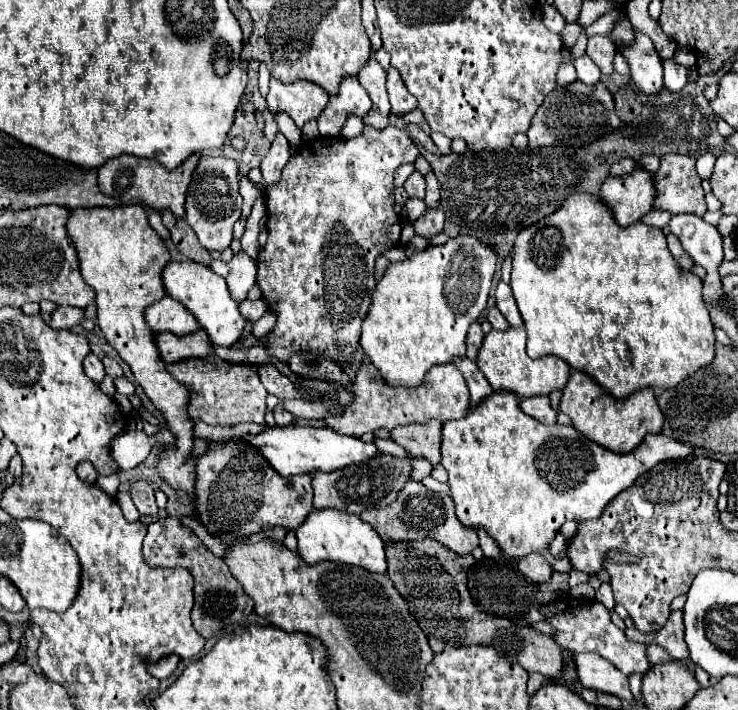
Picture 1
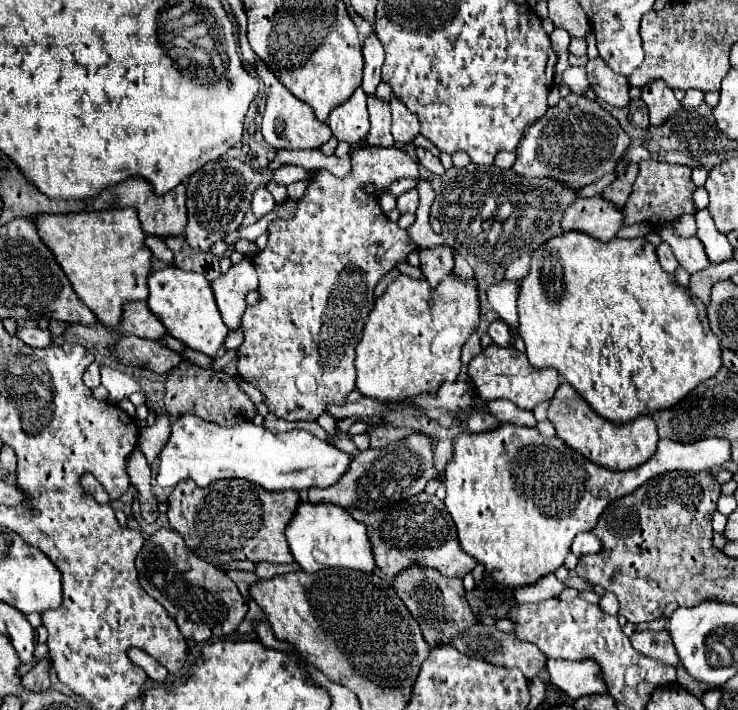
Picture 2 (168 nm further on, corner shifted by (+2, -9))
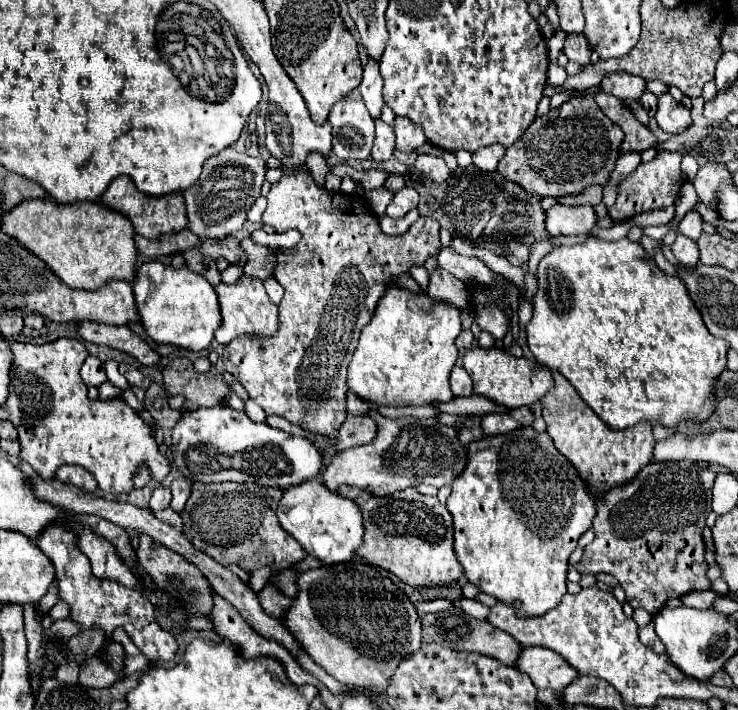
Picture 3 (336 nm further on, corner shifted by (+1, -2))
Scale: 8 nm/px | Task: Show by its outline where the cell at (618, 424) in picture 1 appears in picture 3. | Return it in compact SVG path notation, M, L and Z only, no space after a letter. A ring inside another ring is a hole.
M554 372L554 382L554 388L542 398L546 434L552 438L558 452L562 452L572 462L578 476L586 480L590 492L598 494L598 500L602 500L606 492L610 492L610 488L634 480L636 472L652 462L652 426L648 422L638 422L636 426L626 428L622 432L612 430L584 404L574 386L562 376L558 376L558 372Z

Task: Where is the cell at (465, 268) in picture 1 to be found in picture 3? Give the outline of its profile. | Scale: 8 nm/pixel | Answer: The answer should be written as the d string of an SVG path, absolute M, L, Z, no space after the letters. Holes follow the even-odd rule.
M390 288L382 296L370 324L360 334L358 348L356 348L350 368L348 368L350 392L354 392L358 398L362 398L370 404L394 406L394 408L424 406L424 404L432 404L432 402L452 400L454 394L450 392L448 378L450 378L450 372L452 372L456 356L458 356L454 340L460 334L460 330L462 330L460 310L450 308L442 302L434 304L426 294L412 298L410 292L404 288Z

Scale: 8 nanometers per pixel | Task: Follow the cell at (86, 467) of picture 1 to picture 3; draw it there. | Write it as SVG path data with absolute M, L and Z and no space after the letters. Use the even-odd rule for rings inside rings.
M62 466L62 468L56 472L54 478L62 480L62 482L68 482L68 484L74 484L74 486L86 490L86 492L94 492L94 490L98 488L92 472L84 470L82 466Z

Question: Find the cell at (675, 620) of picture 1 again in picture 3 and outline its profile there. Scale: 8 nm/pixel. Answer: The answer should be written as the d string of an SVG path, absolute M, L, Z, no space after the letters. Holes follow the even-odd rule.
M650 622L646 628L640 628L638 634L640 634L640 642L644 646L648 646L656 654L664 654L664 644L658 640L658 636L654 632L654 622Z

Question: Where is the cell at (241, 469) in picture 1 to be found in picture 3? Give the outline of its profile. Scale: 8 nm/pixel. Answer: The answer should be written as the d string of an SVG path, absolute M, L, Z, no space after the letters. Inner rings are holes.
M202 484L192 486L192 494L180 512L184 522L184 534L188 540L222 566L238 564L242 570L252 572L262 566L272 566L274 572L286 570L306 558L306 550L282 530L276 508L282 498L282 490L264 488L258 484Z

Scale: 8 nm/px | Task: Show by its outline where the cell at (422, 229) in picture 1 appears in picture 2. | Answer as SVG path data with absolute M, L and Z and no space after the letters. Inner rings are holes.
M447 245L421 247L419 251L421 271L431 285L437 285L453 269L453 249Z

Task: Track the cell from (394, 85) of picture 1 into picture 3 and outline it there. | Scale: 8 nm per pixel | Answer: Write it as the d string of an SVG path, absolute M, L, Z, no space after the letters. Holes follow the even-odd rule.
M396 118L394 122L394 134L396 134L396 148L400 152L414 152L426 142L426 136L420 126L412 124L408 118Z

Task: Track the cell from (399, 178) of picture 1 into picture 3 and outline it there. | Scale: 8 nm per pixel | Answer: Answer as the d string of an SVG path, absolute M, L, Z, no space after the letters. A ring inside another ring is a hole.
M226 148L218 156L206 160L198 182L184 192L190 230L200 238L224 238L238 232L246 222L246 212L260 196L264 172L264 160L236 152L234 148Z

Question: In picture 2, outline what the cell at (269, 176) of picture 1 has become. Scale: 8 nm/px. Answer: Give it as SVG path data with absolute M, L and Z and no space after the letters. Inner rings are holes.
M259 187L257 193L253 193L253 213L257 219L261 219L263 215L267 215L273 207L275 207L275 201L273 201L273 195L269 193L267 187Z

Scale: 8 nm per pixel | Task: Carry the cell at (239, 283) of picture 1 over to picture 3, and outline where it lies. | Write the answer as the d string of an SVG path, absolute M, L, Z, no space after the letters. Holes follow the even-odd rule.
M242 276L238 284L218 284L216 294L218 294L218 304L220 304L220 314L222 314L222 324L214 332L214 340L218 344L226 346L234 338L246 336L246 334L266 338L266 336L274 336L274 332L278 330L278 324L280 324L278 306L268 298L264 284L260 280Z

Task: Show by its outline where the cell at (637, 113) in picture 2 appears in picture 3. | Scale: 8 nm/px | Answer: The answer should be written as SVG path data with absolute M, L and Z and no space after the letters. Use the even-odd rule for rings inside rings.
M644 92L644 96L640 98L640 104L642 104L642 108L648 112L648 116L654 116L654 112L656 112L656 106L658 106L658 98L652 94L652 92Z

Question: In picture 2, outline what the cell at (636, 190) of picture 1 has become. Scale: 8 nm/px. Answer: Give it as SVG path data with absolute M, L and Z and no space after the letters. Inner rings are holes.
M595 195L595 197L577 199L565 211L561 227L563 231L579 229L601 241L611 241L617 235L617 231L623 227L623 219L625 219L623 209L603 199L601 195Z

